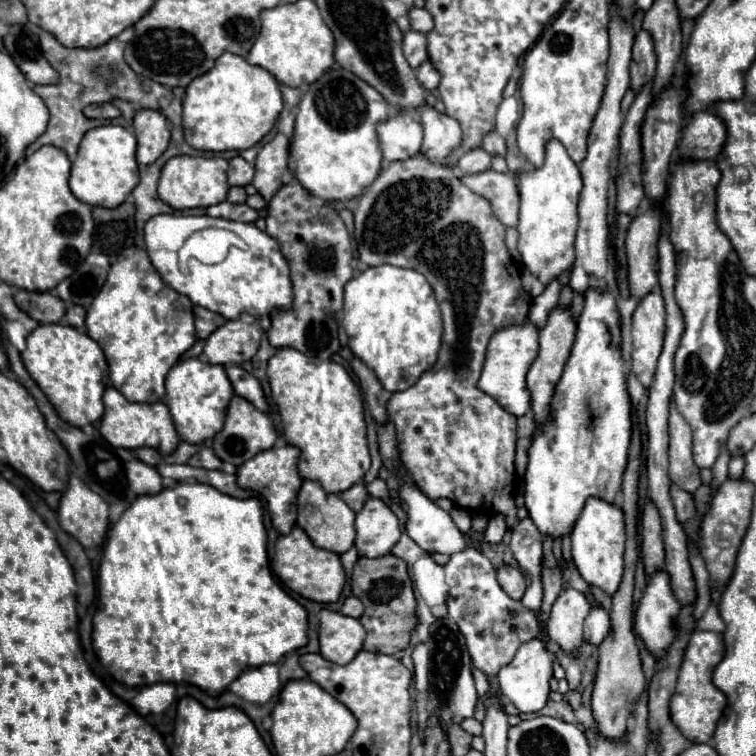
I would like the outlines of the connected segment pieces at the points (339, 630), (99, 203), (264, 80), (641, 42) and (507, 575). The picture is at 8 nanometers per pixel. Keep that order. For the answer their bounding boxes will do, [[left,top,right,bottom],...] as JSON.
[[319,609,365,665],[69,125,139,207],[183,53,283,151],[631,31,657,93],[497,565,527,599]]

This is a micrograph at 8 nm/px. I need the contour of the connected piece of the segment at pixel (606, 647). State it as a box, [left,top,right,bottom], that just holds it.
[591,433,645,739]

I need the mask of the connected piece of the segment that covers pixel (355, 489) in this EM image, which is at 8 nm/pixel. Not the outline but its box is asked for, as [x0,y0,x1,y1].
[339,483,369,513]

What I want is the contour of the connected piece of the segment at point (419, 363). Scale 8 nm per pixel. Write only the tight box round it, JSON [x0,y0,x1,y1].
[341,265,443,393]

